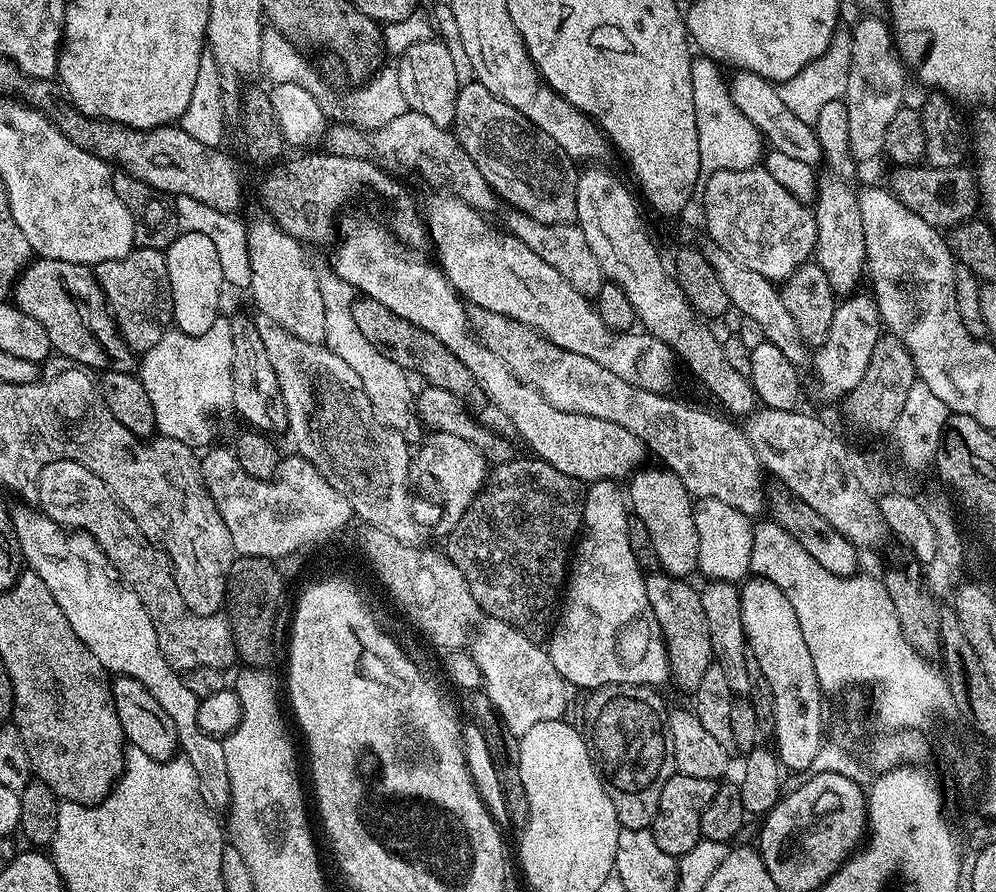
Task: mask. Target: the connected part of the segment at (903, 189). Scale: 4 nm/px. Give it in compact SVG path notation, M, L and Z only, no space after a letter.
M902 164L891 169L892 177L886 181L893 196L902 202L922 222L930 222L930 226L941 230L953 228L956 224L965 223L972 212L972 203L978 200L977 177L962 166L948 168L932 168L920 164Z

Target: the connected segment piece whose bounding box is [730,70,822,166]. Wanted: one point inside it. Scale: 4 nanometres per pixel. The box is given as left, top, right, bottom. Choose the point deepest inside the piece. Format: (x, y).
(759, 99)

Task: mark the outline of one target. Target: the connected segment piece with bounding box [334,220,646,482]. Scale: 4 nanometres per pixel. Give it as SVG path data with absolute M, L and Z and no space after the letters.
M360 220L353 226L349 236L337 246L334 270L338 278L348 280L357 293L363 294L369 300L382 302L382 306L386 306L386 310L394 310L398 318L406 318L414 326L425 328L430 334L434 334L434 338L438 338L438 342L442 342L442 346L446 346L446 350L454 353L474 374L479 391L481 393L484 391L488 395L485 396L487 403L498 406L498 410L502 410L502 414L510 418L515 435L517 437L520 435L544 459L541 461L547 467L554 467L581 482L607 479L619 481L620 476L626 475L627 477L635 473L645 463L645 442L630 430L626 430L626 426L618 426L614 422L608 422L606 418L558 410L550 406L550 402L546 402L546 398L542 398L538 390L534 390L529 384L524 384L519 380L508 369L506 362L502 362L466 327L466 312L464 316L464 308L459 304L461 301L458 299L458 294L449 284L441 269L435 263L427 264L426 261L419 260L416 256L408 256L407 251L409 252L409 249L397 239L391 227L383 228L374 220Z

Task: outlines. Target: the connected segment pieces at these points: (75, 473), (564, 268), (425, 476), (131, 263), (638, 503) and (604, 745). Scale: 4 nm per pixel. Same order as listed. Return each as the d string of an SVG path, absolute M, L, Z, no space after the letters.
M52 460L36 475L34 488L36 496L40 499L39 511L54 522L64 525L69 530L79 530L94 538L94 542L106 554L106 558L118 570L130 590L138 594L142 606L150 614L150 622L154 622L154 630L158 634L158 646L162 646L162 654L171 668L181 674L193 672L196 668L227 669L227 664L237 663L237 647L233 639L232 625L223 615L199 616L186 606L178 586L174 582L171 571L166 567L165 561L158 555L157 549L151 540L147 540L142 530L134 522L134 518L126 509L116 501L112 492L97 478L86 466L73 460Z
M509 211L507 231L525 243L530 250L538 254L544 262L558 270L562 276L574 288L587 298L596 298L605 278L598 266L598 258L590 250L586 243L586 234L582 234L580 225L573 222L570 224L547 224L530 218L525 212Z
M432 432L429 440L420 449L413 451L410 456L410 480L424 496L429 496L440 507L440 520L445 524L445 529L451 529L462 518L467 508L471 506L475 498L484 487L490 473L490 465L484 459L484 454L477 450L464 438L457 438L454 434L445 432Z
M134 248L126 258L98 264L96 277L120 336L129 348L140 354L152 349L173 323L167 255L158 248Z
M662 466L648 467L641 467L631 477L632 485L627 485L626 488L627 503L635 519L641 520L646 526L650 542L654 542L654 551L658 554L660 568L670 576L691 577L691 572L697 571L700 553L694 497L688 493L686 486L676 477L675 472Z
M607 684L591 689L584 704L584 724L591 754L608 790L617 818L626 828L652 827L662 786L676 772L668 742L666 707L655 687L646 684Z

